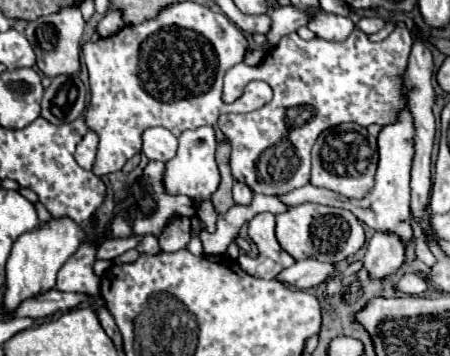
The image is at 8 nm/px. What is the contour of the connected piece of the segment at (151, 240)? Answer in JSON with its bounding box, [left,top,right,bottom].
[137,235,159,253]

